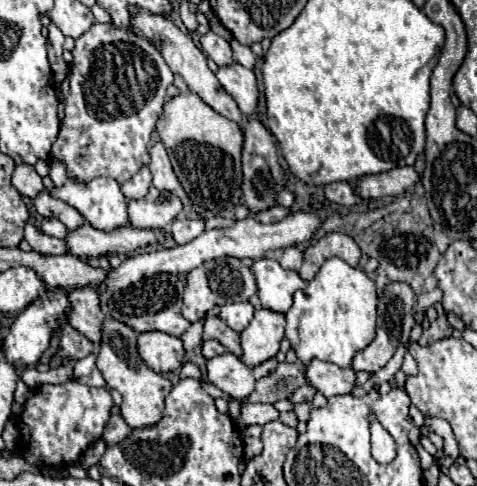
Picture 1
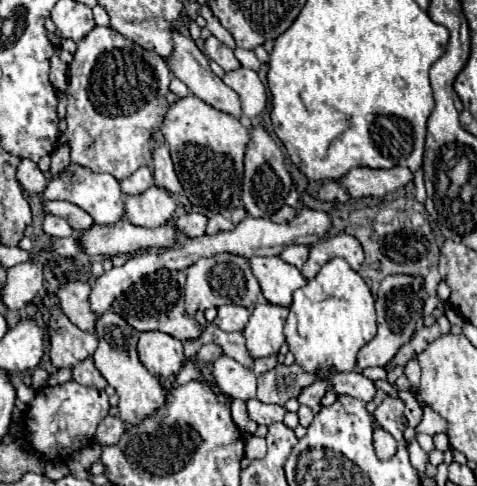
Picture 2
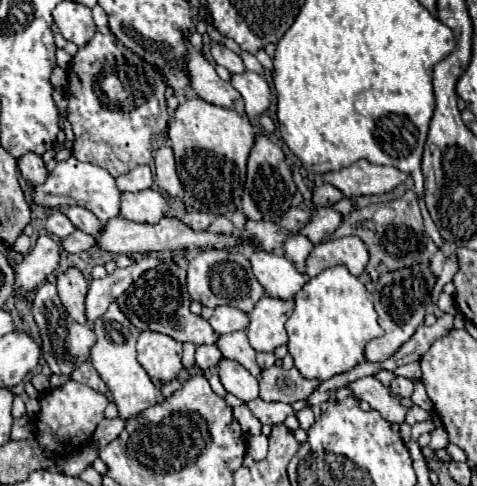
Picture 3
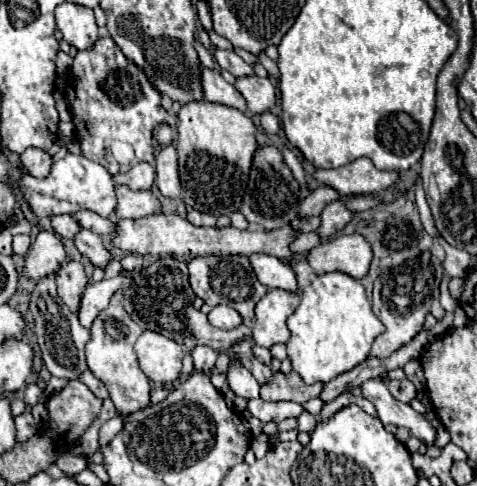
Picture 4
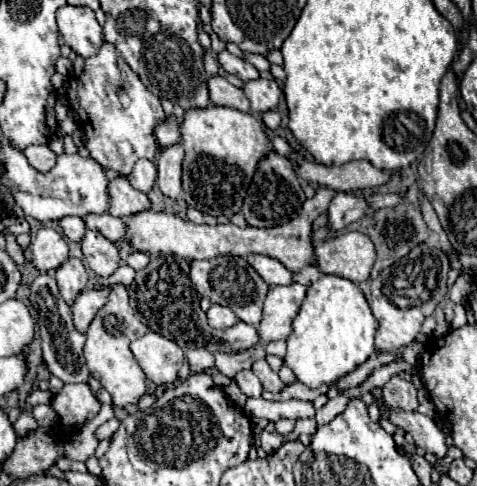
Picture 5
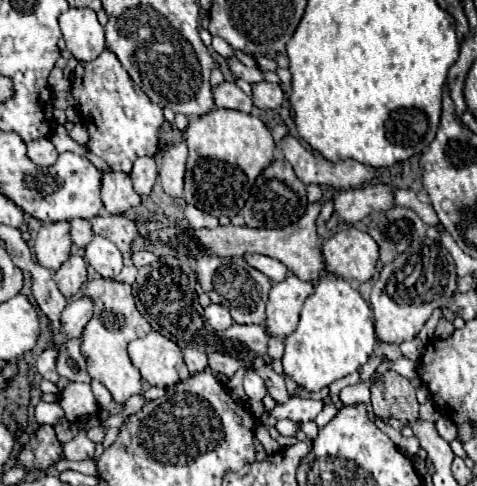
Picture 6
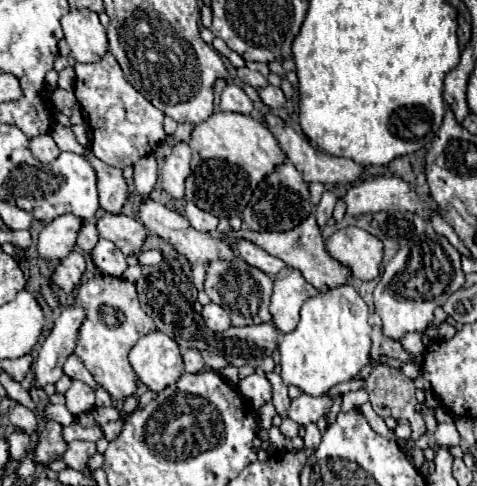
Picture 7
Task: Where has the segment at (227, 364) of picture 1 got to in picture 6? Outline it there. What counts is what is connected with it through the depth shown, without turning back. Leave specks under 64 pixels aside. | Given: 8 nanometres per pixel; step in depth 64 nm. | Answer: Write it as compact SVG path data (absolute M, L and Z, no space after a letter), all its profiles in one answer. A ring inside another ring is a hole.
M248 370L248 374L244 376L244 392L246 392L248 400L254 400L254 402L262 402L262 398L268 392L264 380L254 370Z

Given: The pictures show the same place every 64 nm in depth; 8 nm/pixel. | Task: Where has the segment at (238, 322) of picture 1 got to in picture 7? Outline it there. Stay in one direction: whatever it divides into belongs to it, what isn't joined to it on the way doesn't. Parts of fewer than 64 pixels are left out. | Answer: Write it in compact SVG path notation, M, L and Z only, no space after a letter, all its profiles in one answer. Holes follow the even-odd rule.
M208 304L202 308L202 320L212 332L224 332L230 328L230 316L216 304Z

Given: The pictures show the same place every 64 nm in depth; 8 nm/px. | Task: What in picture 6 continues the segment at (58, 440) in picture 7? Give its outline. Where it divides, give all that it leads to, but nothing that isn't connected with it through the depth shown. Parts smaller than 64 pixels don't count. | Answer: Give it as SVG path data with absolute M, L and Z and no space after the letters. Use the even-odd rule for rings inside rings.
M40 426L30 440L18 452L18 464L26 466L26 470L46 470L62 458L62 444L56 438L54 426Z

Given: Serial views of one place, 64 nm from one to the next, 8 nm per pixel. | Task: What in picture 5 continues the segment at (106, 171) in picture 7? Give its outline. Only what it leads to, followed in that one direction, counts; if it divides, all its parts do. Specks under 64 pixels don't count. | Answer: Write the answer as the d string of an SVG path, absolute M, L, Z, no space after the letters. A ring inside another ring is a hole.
M118 176L118 178L110 180L108 198L110 198L108 214L118 216L118 218L150 208L148 196L142 194L142 192L136 192L124 176Z

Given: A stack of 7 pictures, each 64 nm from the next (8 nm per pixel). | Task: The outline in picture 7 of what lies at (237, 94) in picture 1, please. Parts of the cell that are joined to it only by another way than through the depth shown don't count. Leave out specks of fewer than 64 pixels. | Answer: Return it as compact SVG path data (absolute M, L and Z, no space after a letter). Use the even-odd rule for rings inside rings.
M268 86L268 88L262 88L260 90L260 98L266 106L270 106L272 110L278 110L286 104L286 98L284 98L284 92L276 86Z

